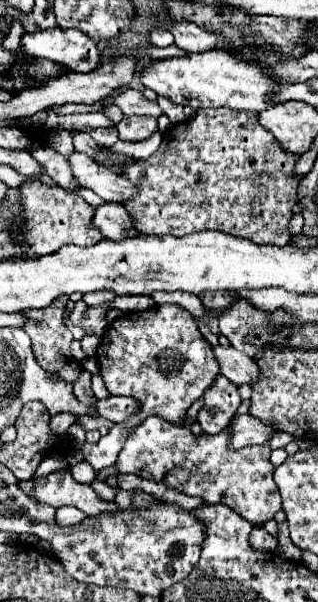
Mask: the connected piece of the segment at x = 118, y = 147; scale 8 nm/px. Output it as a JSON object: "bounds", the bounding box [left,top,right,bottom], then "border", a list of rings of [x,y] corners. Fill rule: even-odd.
{"bounds":[111,130,163,158],"border":[[[157,130],[157,132],[153,132],[149,138],[145,138],[141,142],[119,140],[115,146],[111,146],[111,150],[121,152],[121,154],[127,154],[131,158],[149,158],[159,148],[161,140],[163,140],[163,134],[161,134],[161,130]]]}

